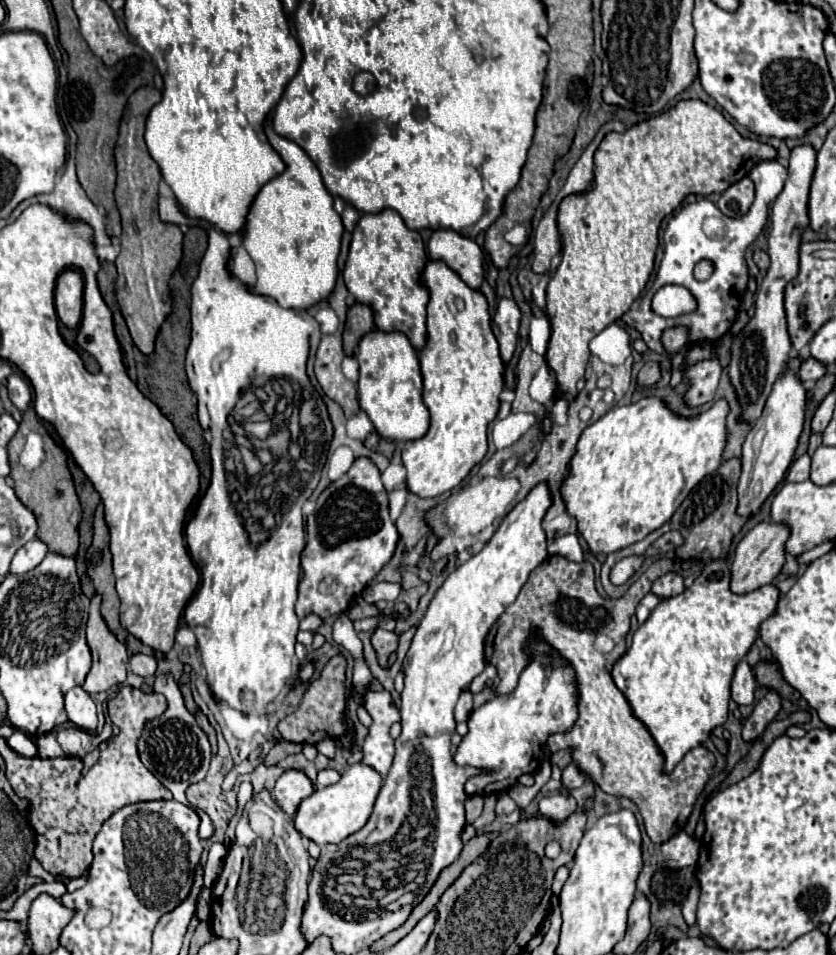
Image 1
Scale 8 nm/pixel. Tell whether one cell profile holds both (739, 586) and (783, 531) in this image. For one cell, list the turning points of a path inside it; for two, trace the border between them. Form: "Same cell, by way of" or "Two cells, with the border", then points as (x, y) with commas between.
Same cell, by way of (743, 585), (753, 572), (759, 564)

